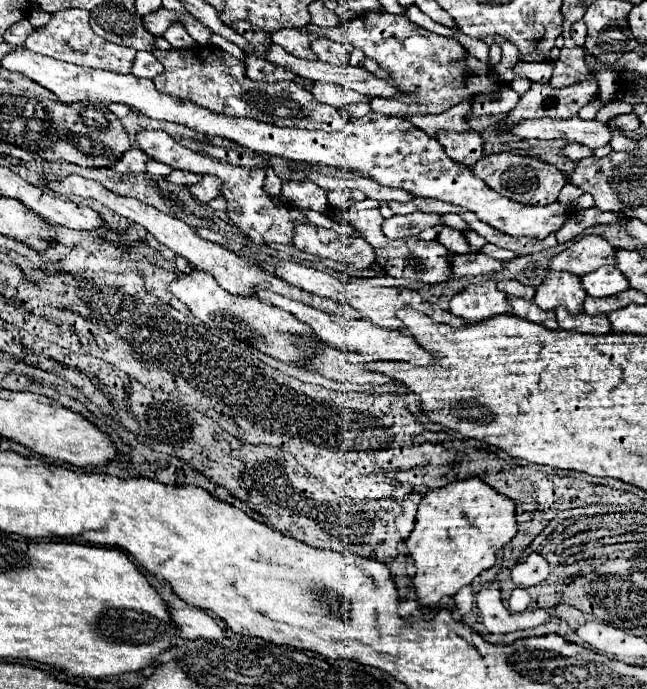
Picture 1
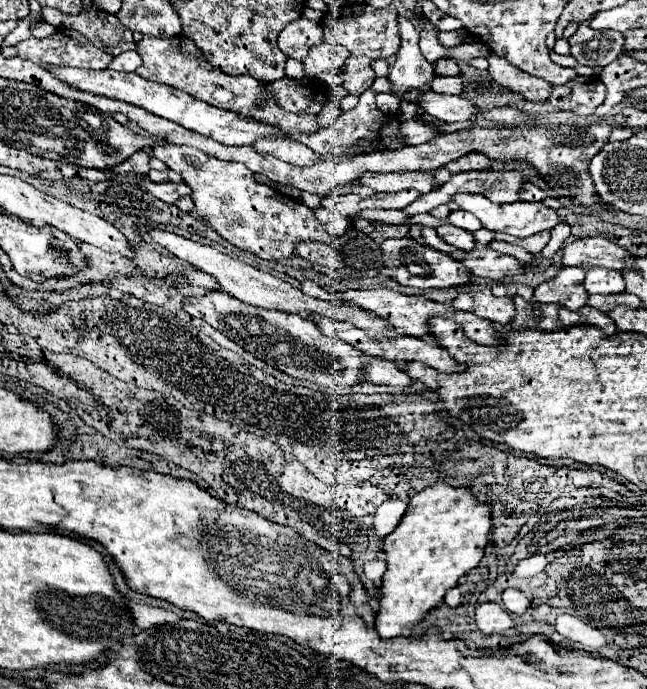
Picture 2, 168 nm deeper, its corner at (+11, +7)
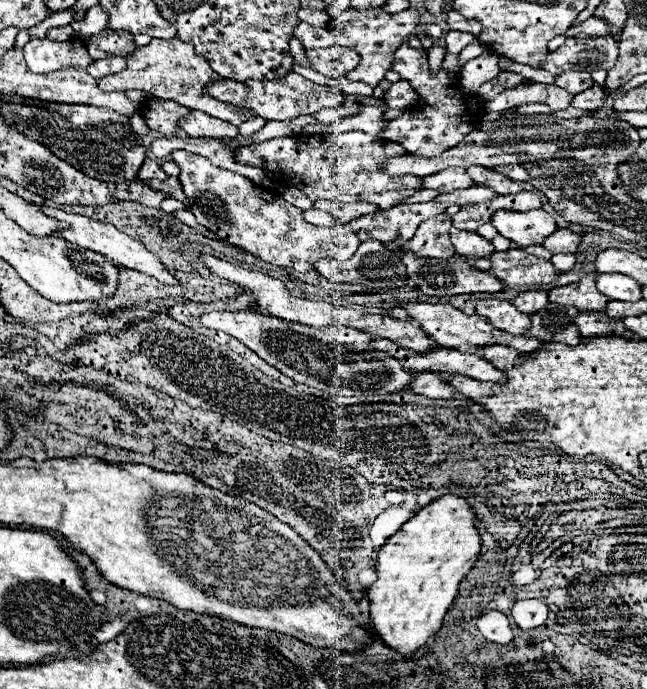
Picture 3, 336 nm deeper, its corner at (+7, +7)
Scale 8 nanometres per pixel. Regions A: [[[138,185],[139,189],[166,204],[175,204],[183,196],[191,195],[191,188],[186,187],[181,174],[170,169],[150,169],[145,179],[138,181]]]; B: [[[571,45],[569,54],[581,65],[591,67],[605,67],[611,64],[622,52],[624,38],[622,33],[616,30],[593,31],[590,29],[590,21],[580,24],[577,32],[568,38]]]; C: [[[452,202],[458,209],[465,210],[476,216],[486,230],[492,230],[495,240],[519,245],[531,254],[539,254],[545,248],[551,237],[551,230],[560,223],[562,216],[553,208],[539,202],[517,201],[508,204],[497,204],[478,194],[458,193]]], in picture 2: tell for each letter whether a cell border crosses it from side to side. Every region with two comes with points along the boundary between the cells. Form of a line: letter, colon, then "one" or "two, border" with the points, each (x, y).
A: two, border (145, 178), (155, 182), (181, 182)
B: one
C: two, border (550, 231), (545, 229), (522, 238), (503, 231), (494, 233)

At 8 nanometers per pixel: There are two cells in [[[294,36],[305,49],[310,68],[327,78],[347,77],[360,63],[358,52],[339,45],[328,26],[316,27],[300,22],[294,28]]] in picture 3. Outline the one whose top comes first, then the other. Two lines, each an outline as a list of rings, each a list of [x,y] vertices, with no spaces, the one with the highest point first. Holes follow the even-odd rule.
[[[300,22],[294,28],[294,36],[301,42],[301,46],[303,46],[305,51],[325,48],[338,43],[328,26],[316,27],[306,22]]]
[[[339,45],[317,48],[306,51],[310,68],[330,79],[347,77],[349,72],[357,68],[361,57],[351,48]]]

